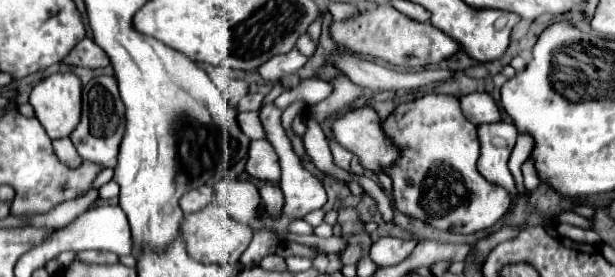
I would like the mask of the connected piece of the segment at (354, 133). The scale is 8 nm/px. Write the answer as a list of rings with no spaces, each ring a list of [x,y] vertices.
[[[370,105],[364,107],[356,107],[356,109],[348,109],[344,113],[336,113],[332,117],[332,137],[348,151],[352,151],[354,155],[360,157],[362,165],[372,169],[374,173],[382,171],[382,167],[392,165],[392,161],[398,159],[398,151],[390,145],[390,141],[386,139],[386,135],[382,133],[380,121],[376,111]]]

